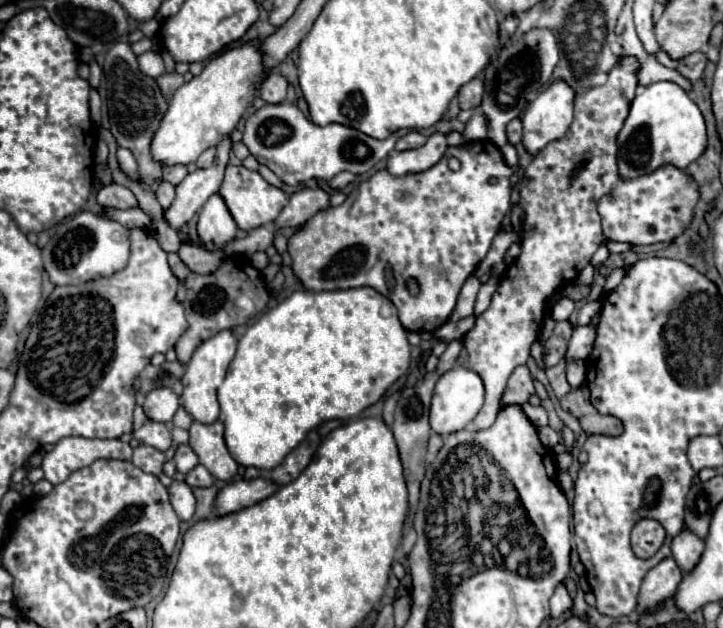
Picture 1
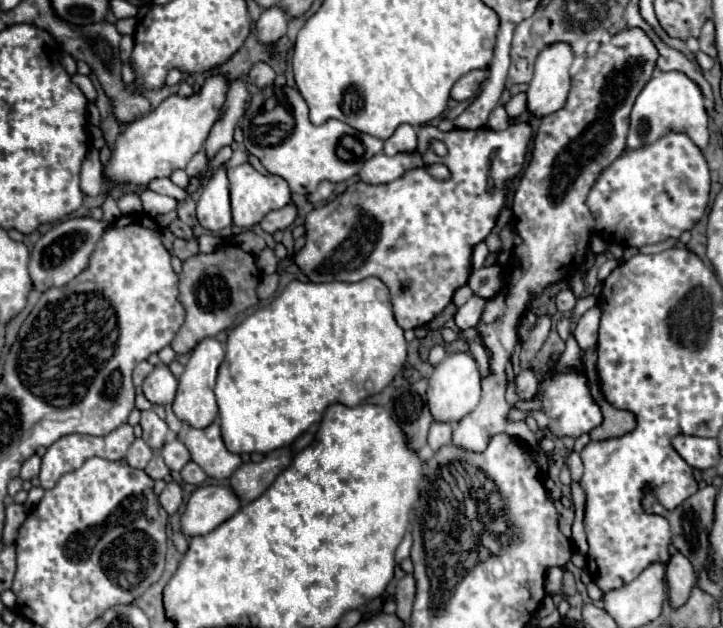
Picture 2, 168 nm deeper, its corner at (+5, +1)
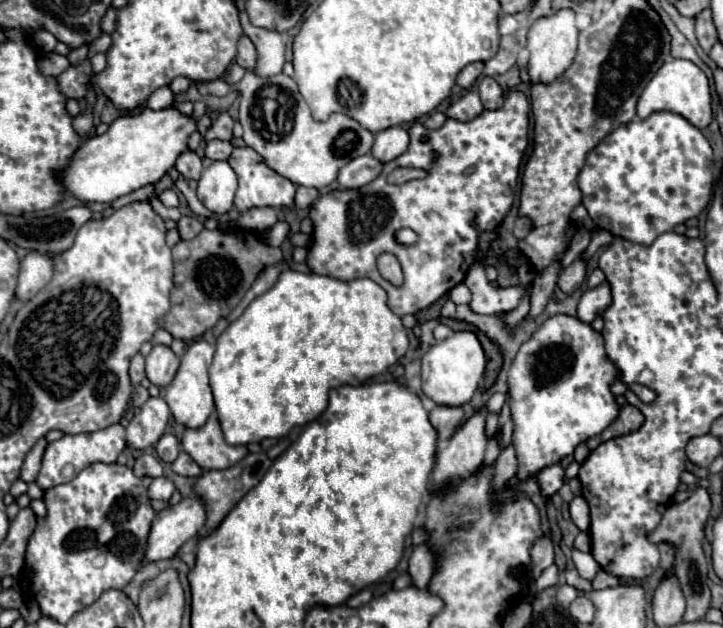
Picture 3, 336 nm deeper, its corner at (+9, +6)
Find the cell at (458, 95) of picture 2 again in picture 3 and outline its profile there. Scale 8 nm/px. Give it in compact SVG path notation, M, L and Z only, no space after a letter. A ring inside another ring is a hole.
M476 61L476 63L470 63L470 65L466 65L460 73L458 73L458 85L460 87L472 87L476 81L478 81L478 77L482 75L482 71L484 71L484 63L482 61Z

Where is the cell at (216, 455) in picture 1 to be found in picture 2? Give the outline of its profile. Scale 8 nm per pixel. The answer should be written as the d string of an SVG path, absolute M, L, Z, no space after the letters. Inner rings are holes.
M210 424L208 428L190 428L184 444L188 446L188 450L192 454L192 460L210 478L226 480L242 464L238 454L232 454L226 450L218 424Z

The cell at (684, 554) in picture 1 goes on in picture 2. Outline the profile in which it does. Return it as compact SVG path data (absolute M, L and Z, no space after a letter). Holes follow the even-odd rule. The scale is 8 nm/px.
M674 552L670 562L666 564L666 582L668 582L668 596L672 606L682 606L696 582L696 570L688 556L682 552Z

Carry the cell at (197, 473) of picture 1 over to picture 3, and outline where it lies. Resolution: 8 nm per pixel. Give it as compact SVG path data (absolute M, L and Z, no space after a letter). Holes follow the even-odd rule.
M180 451L178 459L176 459L170 467L172 467L174 473L178 473L178 475L186 475L186 477L198 477L198 475L202 473L202 469L194 463L194 459L192 459L186 451Z

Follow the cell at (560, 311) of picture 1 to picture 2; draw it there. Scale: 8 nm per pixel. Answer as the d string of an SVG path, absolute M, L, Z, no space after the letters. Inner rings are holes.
M562 290L558 296L556 296L556 306L558 306L558 312L572 312L574 310L574 304L576 304L576 298L572 294L572 290Z

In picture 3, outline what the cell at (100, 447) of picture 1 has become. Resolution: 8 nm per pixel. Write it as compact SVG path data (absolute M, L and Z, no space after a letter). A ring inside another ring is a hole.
M120 423L110 425L106 429L100 429L100 431L94 431L94 433L64 435L62 439L48 443L48 447L44 451L44 457L42 457L42 469L38 473L36 483L38 483L38 487L42 491L48 491L48 489L52 489L56 485L72 481L74 471L78 475L82 469L86 469L92 463L114 463L116 457L124 449L126 449L126 431L124 431L124 427Z

